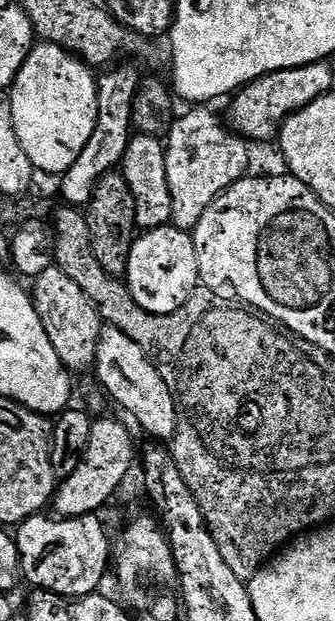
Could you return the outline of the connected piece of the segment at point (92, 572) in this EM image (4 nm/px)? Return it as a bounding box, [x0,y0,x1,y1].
[16,515,108,597]

